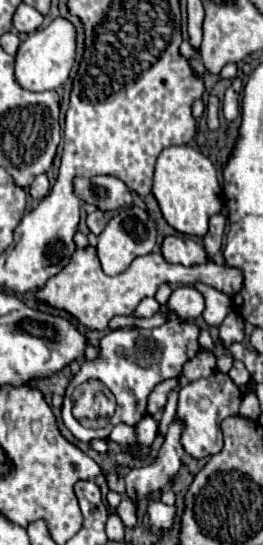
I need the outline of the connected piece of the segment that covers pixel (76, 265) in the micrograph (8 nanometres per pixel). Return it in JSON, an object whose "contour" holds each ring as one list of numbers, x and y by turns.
{"contour":[[89,247,89,249,77,249,71,263,59,275,49,279,45,283,45,287,37,293,37,297,47,301,53,307,69,311,73,317,79,319,79,323,83,323,91,329,103,331,115,315,131,315,137,309,141,299,155,297,155,291,161,283,193,285,197,281,201,281,217,291,223,291,229,297,237,295,243,285,241,269,233,269,229,265,217,265,213,261,209,261,205,265,193,265,193,267,173,265,173,263,165,261,165,257,159,251,153,251,145,257,137,257,125,273,109,277,103,273,99,259,95,255,95,249]]}

